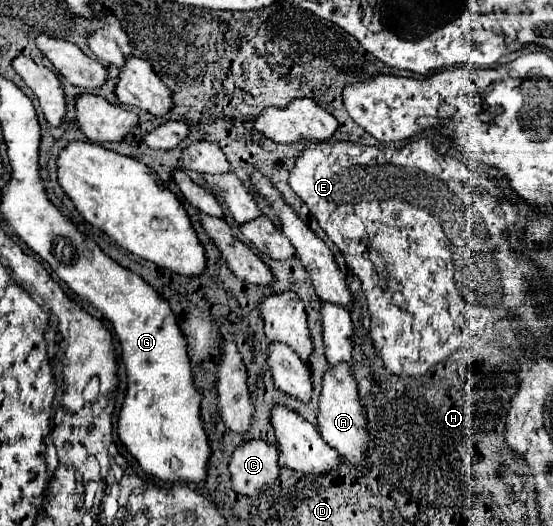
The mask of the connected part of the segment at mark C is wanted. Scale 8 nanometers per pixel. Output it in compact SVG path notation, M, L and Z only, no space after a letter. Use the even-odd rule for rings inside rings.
M250 440L236 448L228 470L234 490L242 496L256 498L280 476L278 448L264 440Z

